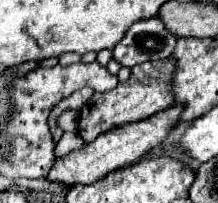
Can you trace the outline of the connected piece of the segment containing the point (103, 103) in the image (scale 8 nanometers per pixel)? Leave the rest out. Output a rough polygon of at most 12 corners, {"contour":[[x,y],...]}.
{"contour":[[173,58],[133,66],[127,84],[95,92],[79,110],[79,136],[173,104]]}

